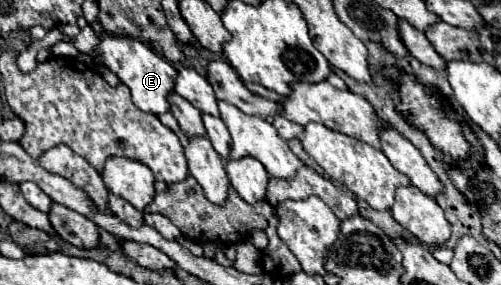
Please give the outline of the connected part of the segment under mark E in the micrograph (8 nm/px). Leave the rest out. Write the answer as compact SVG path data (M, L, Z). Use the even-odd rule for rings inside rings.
M105 34L105 36L101 36L101 48L97 54L93 54L93 60L95 60L95 64L109 68L125 86L129 86L133 104L139 110L143 110L147 114L155 114L155 116L169 112L167 96L173 92L177 68L171 62L167 62L165 58L157 56L157 52L151 46L147 46L145 42L141 42L137 38L133 38L133 44L131 44L131 38L127 38L127 36Z

